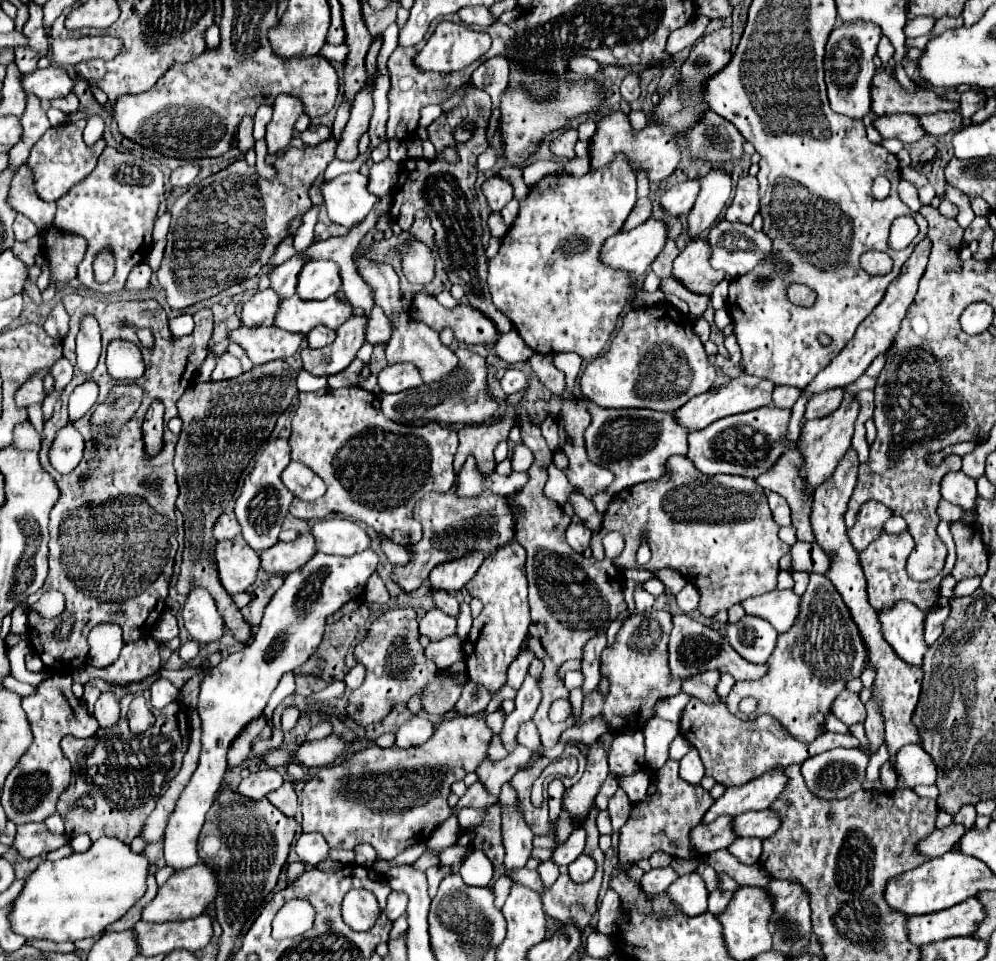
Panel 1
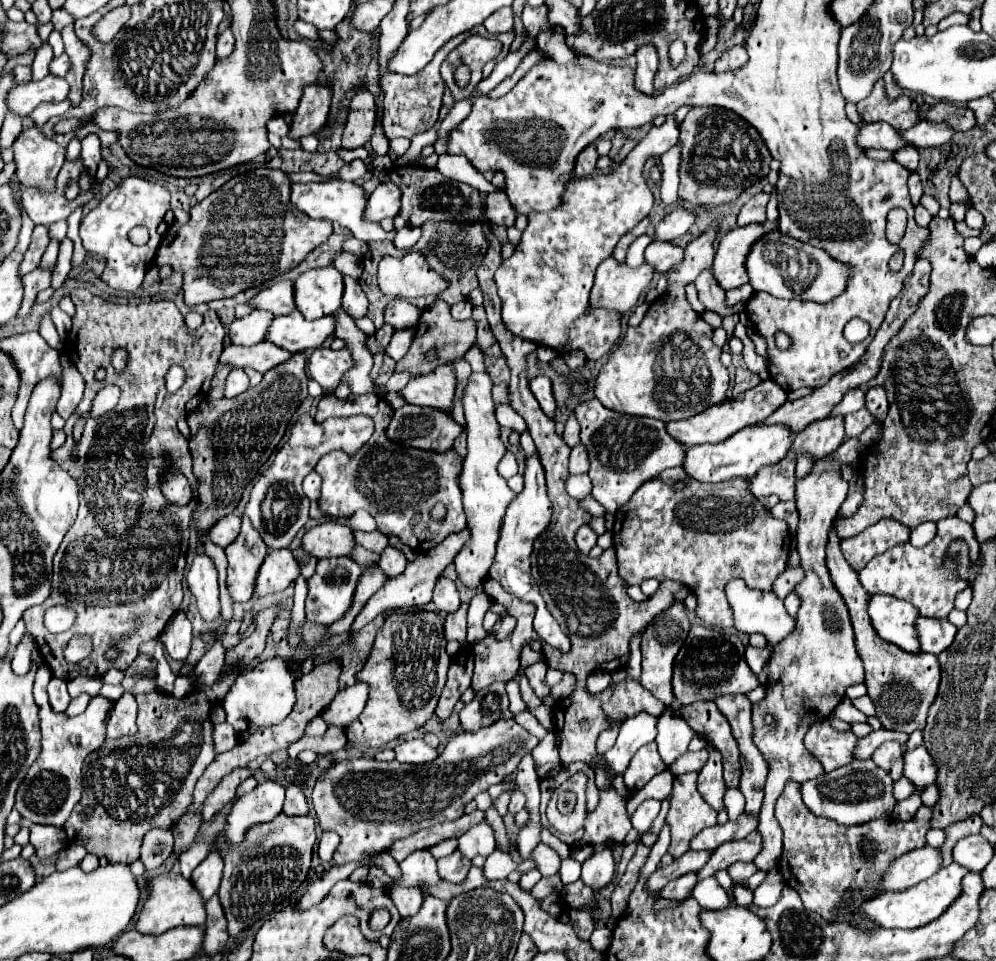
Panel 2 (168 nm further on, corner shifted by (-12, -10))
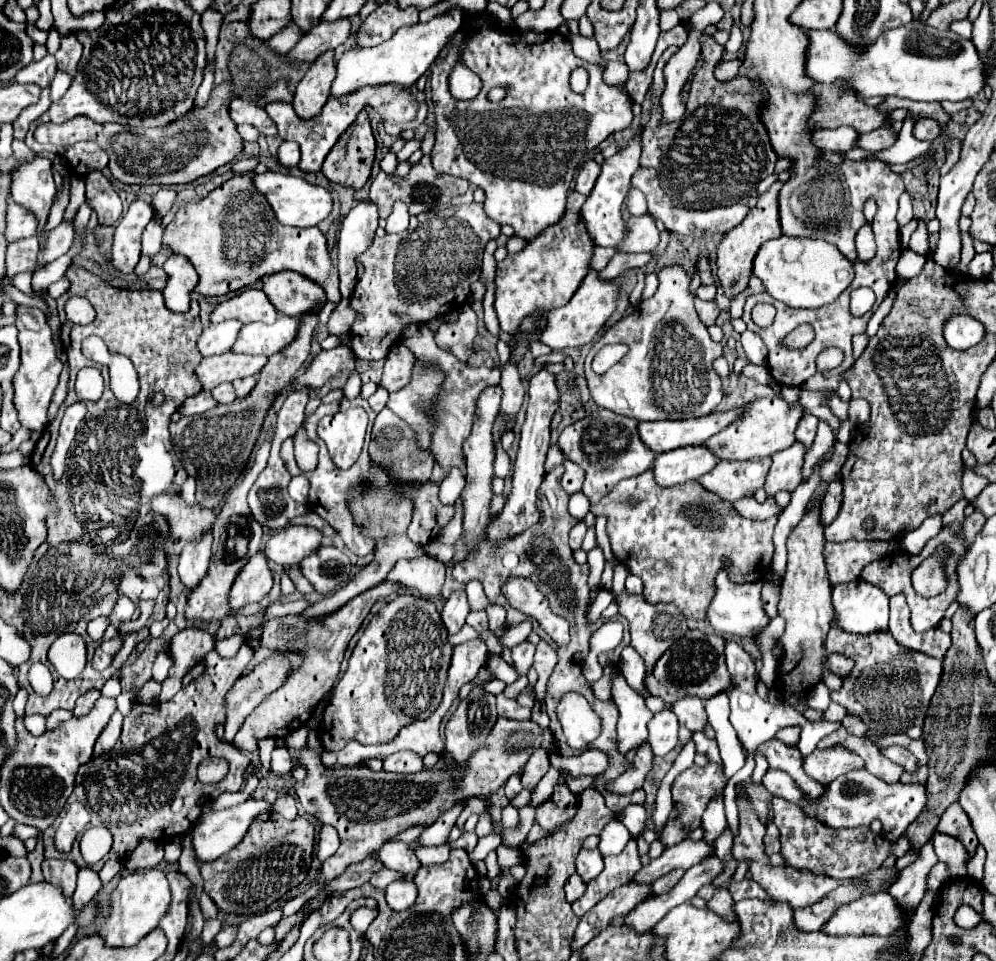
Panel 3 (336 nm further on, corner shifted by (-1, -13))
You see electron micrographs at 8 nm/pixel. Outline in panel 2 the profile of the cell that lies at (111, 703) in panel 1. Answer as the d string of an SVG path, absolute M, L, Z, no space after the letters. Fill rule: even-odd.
M124 693L120 699L114 703L112 715L108 719L108 733L106 733L108 739L134 735L138 731L138 727L136 727L138 705L136 705L134 695L132 693ZM120 699L124 699L124 701L120 701Z

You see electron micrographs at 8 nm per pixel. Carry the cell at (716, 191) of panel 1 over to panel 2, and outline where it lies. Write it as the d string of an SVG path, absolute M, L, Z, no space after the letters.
M712 223L700 237L688 243L684 261L674 267L668 273L670 287L666 295L660 295L650 309L646 311L642 323L638 327L628 327L622 343L614 349L614 353L608 357L606 365L600 369L594 385L594 395L596 399L618 413L628 413L628 415L640 415L640 417L652 417L660 419L664 423L668 421L680 421L688 419L692 415L702 413L704 409L726 401L726 393L730 387L730 377L728 369L720 363L720 347L714 347L712 343L712 327L696 313L686 301L684 295L684 285L692 283L704 269L710 267L714 259L714 239L720 233L720 223Z

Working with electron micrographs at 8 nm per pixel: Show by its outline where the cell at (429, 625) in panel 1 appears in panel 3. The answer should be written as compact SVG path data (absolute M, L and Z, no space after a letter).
M457 590L449 596L449 600L443 606L441 618L447 626L449 634L457 634L461 630L461 626L465 624L465 618L469 614L469 602L467 602L467 594L465 590Z

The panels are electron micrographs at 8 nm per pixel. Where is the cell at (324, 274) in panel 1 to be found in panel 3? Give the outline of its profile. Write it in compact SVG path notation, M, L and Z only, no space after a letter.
M275 272L261 278L261 282L261 290L281 314L297 318L315 308L321 310L321 306L325 304L325 290L303 274Z

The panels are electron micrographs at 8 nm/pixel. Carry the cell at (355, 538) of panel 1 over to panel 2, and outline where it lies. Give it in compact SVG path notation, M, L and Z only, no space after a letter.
M322 523L304 533L302 547L316 559L328 557L352 557L356 549L354 533L344 523Z

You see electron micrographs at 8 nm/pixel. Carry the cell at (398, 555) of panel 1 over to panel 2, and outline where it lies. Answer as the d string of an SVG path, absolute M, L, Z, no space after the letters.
M356 531L354 539L356 539L358 545L362 545L362 547L374 551L374 553L380 553L380 551L384 551L388 547L388 539L380 531L372 531L372 533L360 533L360 531Z

